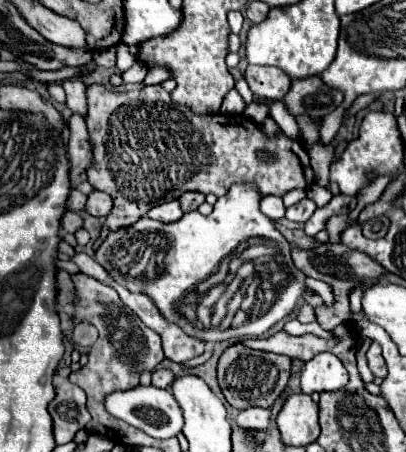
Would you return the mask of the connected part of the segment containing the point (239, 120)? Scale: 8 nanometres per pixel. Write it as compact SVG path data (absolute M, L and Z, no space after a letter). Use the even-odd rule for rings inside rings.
M91 85L91 87L87 87L87 117L85 117L85 123L87 123L89 139L91 139L91 145L93 145L93 161L87 167L87 181L95 189L105 191L105 193L109 193L113 197L113 209L111 209L111 213L105 219L105 231L107 229L115 229L115 227L127 227L127 225L135 223L135 219L147 215L147 211L151 207L155 207L159 203L165 203L165 201L171 201L171 199L177 199L185 191L201 191L203 195L215 193L217 197L221 197L221 195L227 193L227 189L233 183L255 183L261 195L271 195L273 193L273 195L283 197L291 189L307 189L315 181L315 173L313 173L313 169L309 165L309 157L305 153L305 145L299 141L301 139L301 131L299 131L299 137L297 139L285 135L281 129L273 137L269 137L263 131L261 125L257 125L255 121L247 119L245 115L235 115L235 117L227 117L227 115L221 115L221 113L215 113L215 115L195 115L195 113L187 111L187 107L179 107L177 103L171 103L169 93L163 91L159 85L149 85L149 87L143 87L141 91L129 91L129 93L111 93L103 85ZM259 149L273 149L273 155L277 155L277 161L275 163L263 163L263 161L259 161L255 157L255 151L259 151Z

